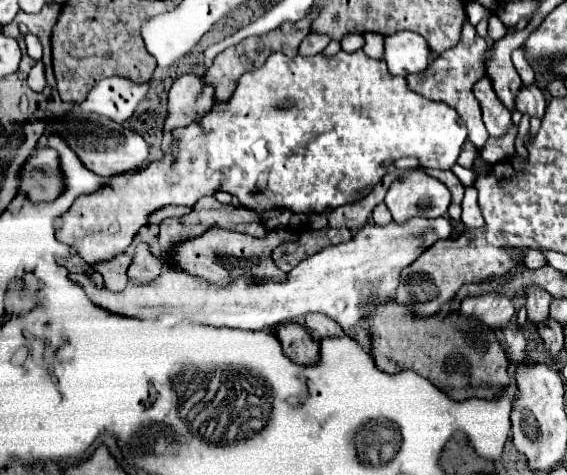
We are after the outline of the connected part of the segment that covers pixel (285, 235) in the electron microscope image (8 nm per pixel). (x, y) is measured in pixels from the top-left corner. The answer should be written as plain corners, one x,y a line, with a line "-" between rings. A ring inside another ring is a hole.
216,227
212,231
206,231
206,235
200,235
200,239
192,239
176,247
176,263
180,263
182,271
194,277
202,277
208,283
220,287
230,285
240,275
248,275
250,279
258,279
258,281
270,281
278,277
278,267
272,263
270,253
272,247
276,247
276,243
284,243
284,239
296,239
296,235
290,233
288,229
280,229
280,231
272,231
268,239
258,239

